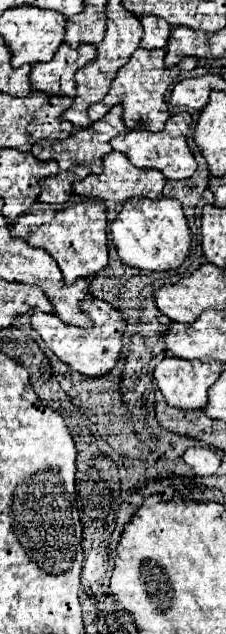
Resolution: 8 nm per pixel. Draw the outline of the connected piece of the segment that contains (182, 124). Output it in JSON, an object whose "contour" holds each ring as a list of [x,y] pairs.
{"contour":[[[171,116],[165,124],[165,128],[161,132],[149,132],[149,130],[129,130],[127,134],[115,136],[109,144],[113,146],[113,150],[121,152],[127,156],[127,160],[137,166],[137,168],[155,168],[159,172],[165,174],[165,178],[169,180],[185,180],[191,178],[197,162],[193,158],[193,152],[187,146],[187,132],[189,132],[191,122],[183,120],[183,116]]]}

